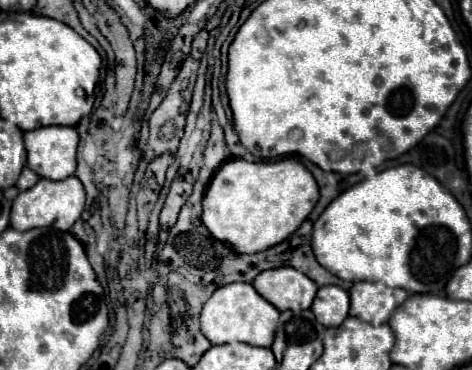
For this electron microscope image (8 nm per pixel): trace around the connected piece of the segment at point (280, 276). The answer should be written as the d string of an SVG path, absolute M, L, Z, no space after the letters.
M294 267L262 271L252 285L278 311L310 309L318 291L318 285Z

